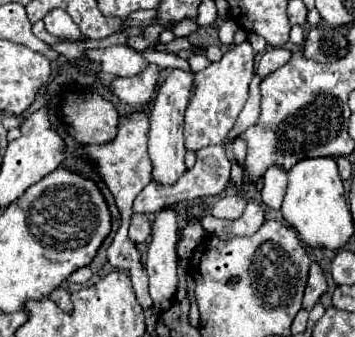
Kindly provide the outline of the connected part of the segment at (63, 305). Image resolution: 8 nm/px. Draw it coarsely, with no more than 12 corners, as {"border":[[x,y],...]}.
{"border":[[64,287],[50,293],[50,299],[66,313],[72,311],[70,293]]}

